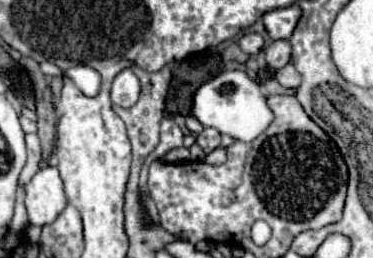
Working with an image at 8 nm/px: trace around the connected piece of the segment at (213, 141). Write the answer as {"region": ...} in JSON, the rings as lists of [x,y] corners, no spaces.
{"region":[[[203,129],[199,135],[197,135],[197,143],[201,145],[201,149],[205,153],[211,153],[213,149],[217,149],[221,145],[221,135],[217,129]]]}

